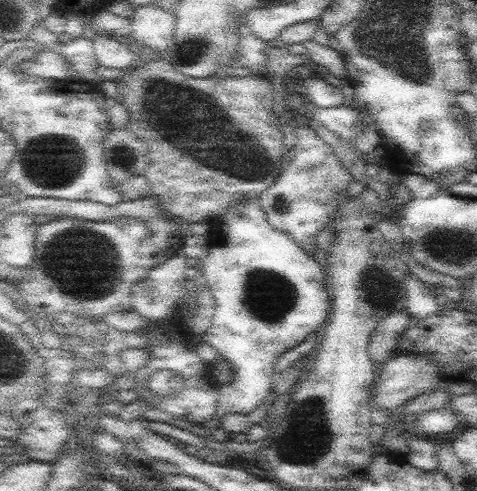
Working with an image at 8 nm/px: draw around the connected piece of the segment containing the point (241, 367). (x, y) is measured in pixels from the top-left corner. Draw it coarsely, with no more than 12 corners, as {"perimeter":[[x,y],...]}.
{"perimeter":[[260,197],[211,219],[196,341],[232,364],[202,424],[248,414],[323,330],[329,275]]}

